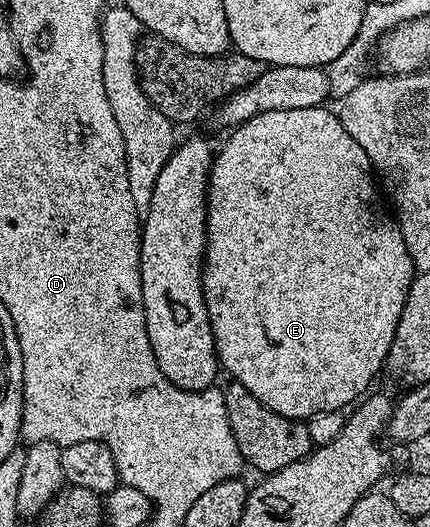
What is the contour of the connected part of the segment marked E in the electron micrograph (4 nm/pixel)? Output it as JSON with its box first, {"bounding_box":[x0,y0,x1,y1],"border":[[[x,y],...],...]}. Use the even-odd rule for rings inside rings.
{"bounding_box":[204,106,414,422],"border":[[[321,106],[319,108],[307,108],[306,110],[270,110],[266,114],[258,114],[246,122],[235,125],[229,131],[232,133],[229,134],[228,141],[215,153],[212,171],[208,173],[208,241],[204,247],[204,301],[216,343],[216,359],[220,361],[221,369],[225,373],[228,371],[235,383],[246,386],[246,390],[250,390],[250,394],[254,394],[254,398],[258,398],[258,402],[262,402],[262,406],[274,410],[274,414],[282,414],[291,420],[303,420],[305,422],[314,414],[338,412],[355,405],[373,387],[373,385],[371,386],[372,379],[385,367],[388,351],[394,342],[394,334],[398,330],[398,322],[402,318],[404,303],[414,279],[412,259],[406,250],[406,242],[400,233],[399,223],[393,217],[391,220],[390,217],[384,216],[384,208],[380,205],[381,193],[378,191],[378,184],[374,179],[374,169],[366,150],[362,150],[362,146],[358,146],[358,142],[354,142],[354,138],[350,138],[350,134],[346,134],[346,126],[342,126],[339,115],[335,111],[327,112],[326,109],[327,107]]]}

